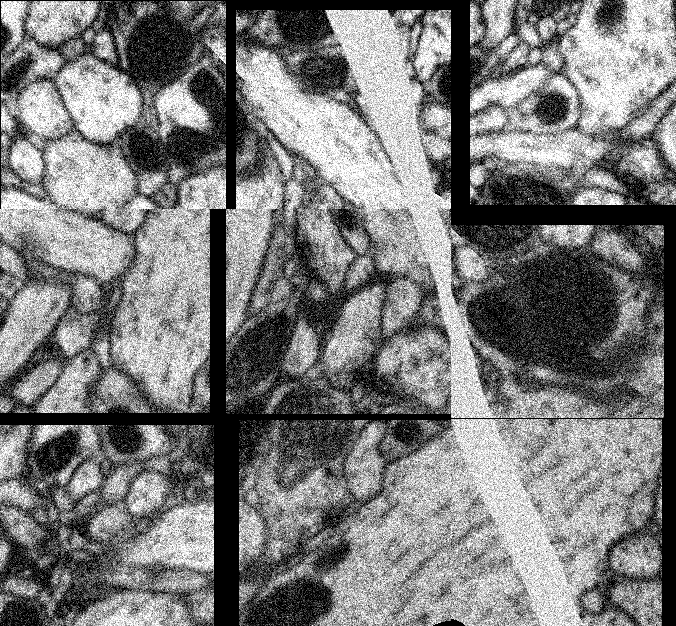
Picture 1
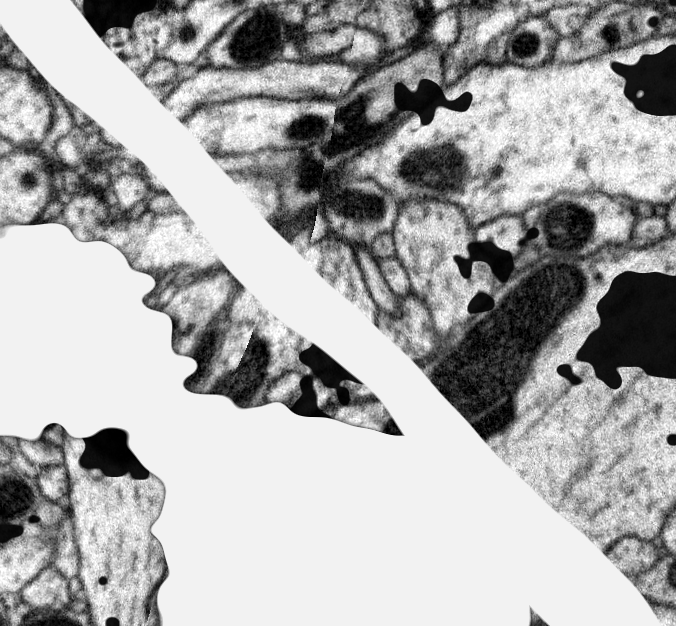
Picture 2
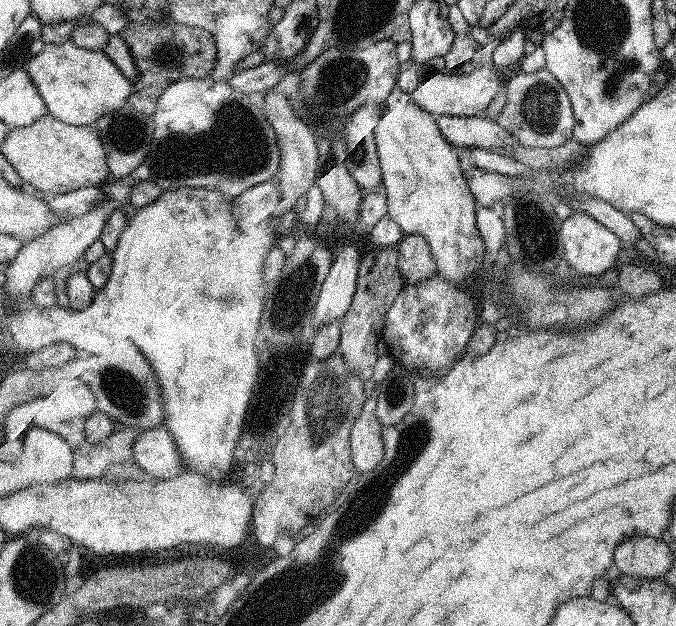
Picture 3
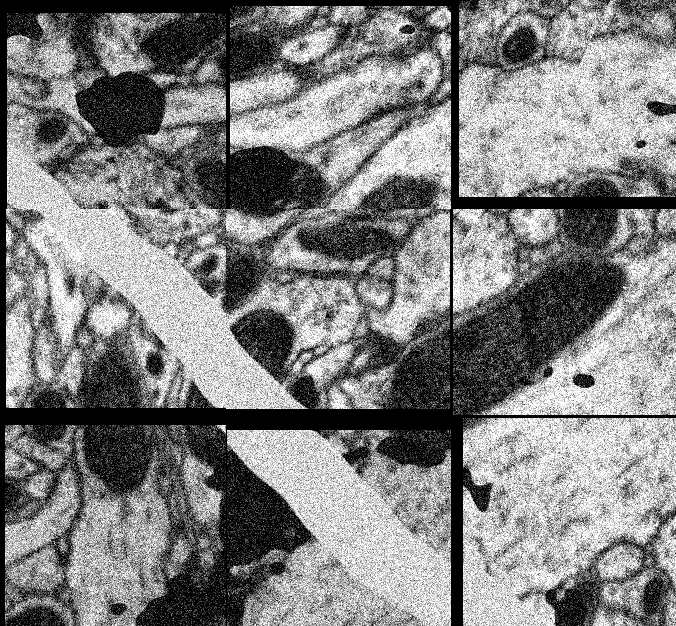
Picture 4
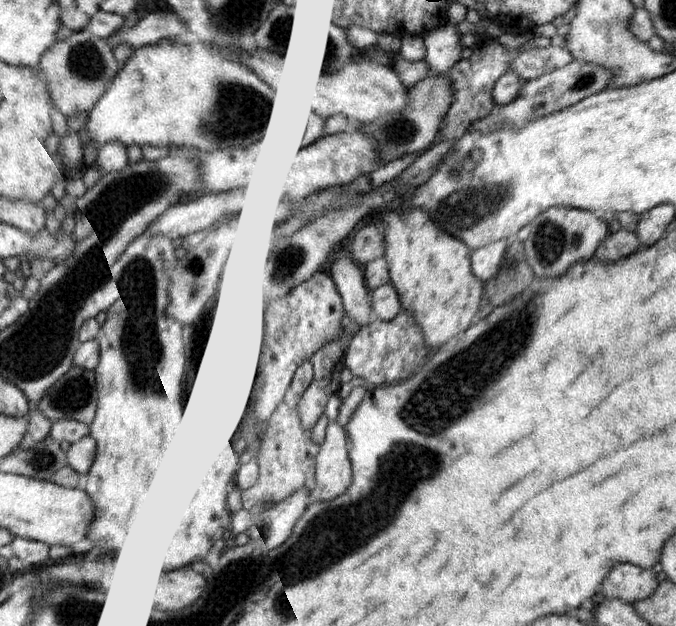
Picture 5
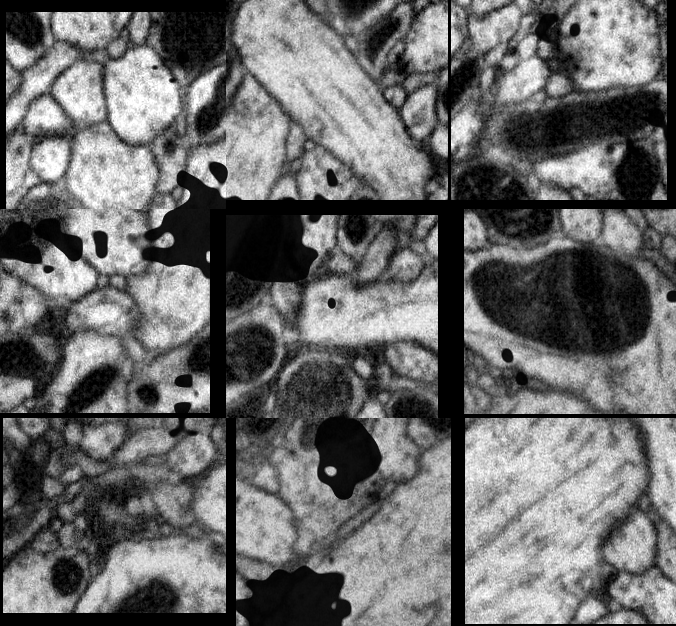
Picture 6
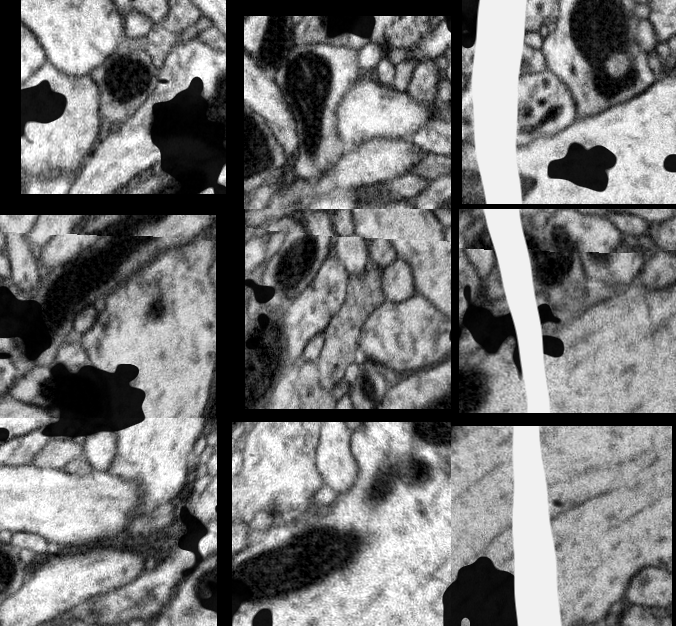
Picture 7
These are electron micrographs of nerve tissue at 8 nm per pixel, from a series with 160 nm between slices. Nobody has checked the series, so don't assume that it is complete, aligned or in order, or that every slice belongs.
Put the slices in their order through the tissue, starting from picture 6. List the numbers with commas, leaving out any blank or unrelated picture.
6, 1, 3, 7, 5, 2, 4

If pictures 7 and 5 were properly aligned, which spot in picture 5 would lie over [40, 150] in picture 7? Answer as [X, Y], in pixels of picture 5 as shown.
[33, 177]

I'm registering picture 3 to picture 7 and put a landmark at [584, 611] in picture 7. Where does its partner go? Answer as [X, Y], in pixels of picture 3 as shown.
[569, 584]

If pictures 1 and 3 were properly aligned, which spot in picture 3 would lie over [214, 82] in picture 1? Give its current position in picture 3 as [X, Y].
[245, 89]

